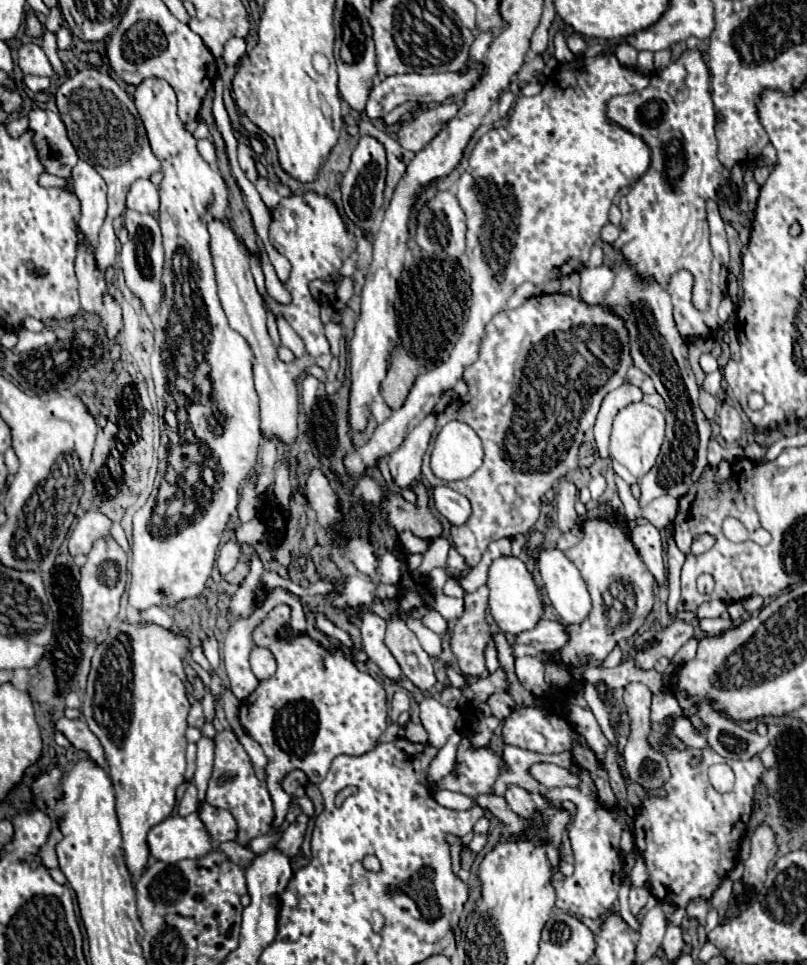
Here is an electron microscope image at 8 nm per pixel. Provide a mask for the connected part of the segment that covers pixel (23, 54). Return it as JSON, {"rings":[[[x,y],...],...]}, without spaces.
{"rings":[[[34,41],[24,43],[18,49],[18,67],[28,75],[44,75],[44,77],[52,77],[54,69],[44,53],[44,49],[40,45],[36,45]]]}

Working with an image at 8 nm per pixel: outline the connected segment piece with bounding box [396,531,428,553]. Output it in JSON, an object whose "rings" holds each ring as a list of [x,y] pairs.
{"rings":[[[405,531],[398,537],[398,542],[396,543],[398,547],[403,546],[409,552],[413,553],[415,549],[428,549],[428,541],[426,539],[420,539],[416,537],[412,532]]]}

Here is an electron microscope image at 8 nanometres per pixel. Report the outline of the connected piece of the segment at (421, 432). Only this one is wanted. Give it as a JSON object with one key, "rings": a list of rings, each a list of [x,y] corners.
{"rings":[[[428,415],[402,443],[402,447],[392,453],[392,457],[388,457],[388,467],[390,467],[390,475],[392,481],[400,487],[400,489],[408,489],[414,485],[422,483],[422,473],[420,473],[420,465],[422,465],[422,455],[430,443],[430,435],[434,431],[436,425],[436,415]]]}

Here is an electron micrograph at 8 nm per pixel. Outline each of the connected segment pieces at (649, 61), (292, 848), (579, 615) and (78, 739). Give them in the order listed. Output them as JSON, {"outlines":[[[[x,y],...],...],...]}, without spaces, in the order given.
{"outlines":[[[[640,51],[638,53],[638,65],[636,65],[636,69],[642,75],[650,77],[654,73],[654,53],[652,51]]],[[[302,813],[296,817],[296,823],[292,823],[292,827],[288,827],[288,831],[284,831],[284,835],[280,837],[280,841],[274,845],[278,851],[282,851],[288,859],[294,859],[300,851],[302,845],[302,837],[308,825],[308,817]]],[[[542,547],[538,551],[538,571],[542,575],[542,581],[544,581],[544,587],[546,587],[546,593],[554,605],[554,609],[560,613],[562,621],[568,625],[568,623],[582,623],[586,617],[588,617],[588,611],[592,607],[590,603],[590,595],[588,595],[588,589],[586,589],[586,583],[584,579],[580,577],[580,571],[576,569],[576,565],[556,547]]],[[[64,717],[64,719],[60,719],[56,723],[56,729],[62,731],[76,749],[86,751],[88,757],[96,765],[100,765],[102,769],[108,769],[108,763],[106,763],[106,757],[104,757],[104,749],[100,745],[100,741],[96,739],[96,735],[92,735],[92,731],[88,731],[88,727],[86,727],[84,721],[80,721],[80,719],[72,721],[72,719]]]]}

